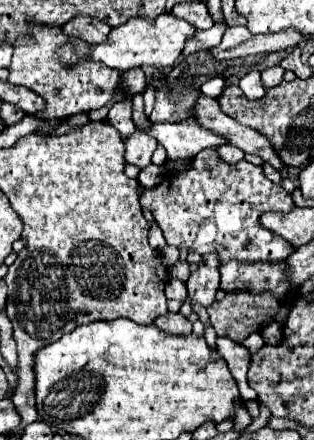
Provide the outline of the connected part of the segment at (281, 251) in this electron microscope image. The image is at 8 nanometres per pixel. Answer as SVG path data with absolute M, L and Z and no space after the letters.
M216 148L200 150L192 166L192 170L172 174L160 186L146 190L140 198L142 208L152 212L168 244L194 248L200 254L216 252L222 264L232 258L240 262L278 262L294 252L292 244L286 244L286 240L260 224L260 216L268 210L290 212L294 208L290 194L270 182L260 166L246 160L228 164L218 156Z

